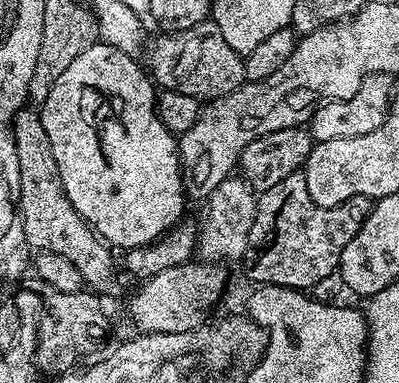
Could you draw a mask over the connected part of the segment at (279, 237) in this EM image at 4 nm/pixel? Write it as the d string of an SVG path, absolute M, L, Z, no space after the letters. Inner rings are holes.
M301 172L279 180L275 188L263 192L257 199L255 224L249 237L251 258L253 254L249 274L254 283L308 291L319 280L339 270L343 248L351 244L370 209L370 199L358 197L338 206L317 206L315 200L311 200L311 192L307 192L307 180Z

